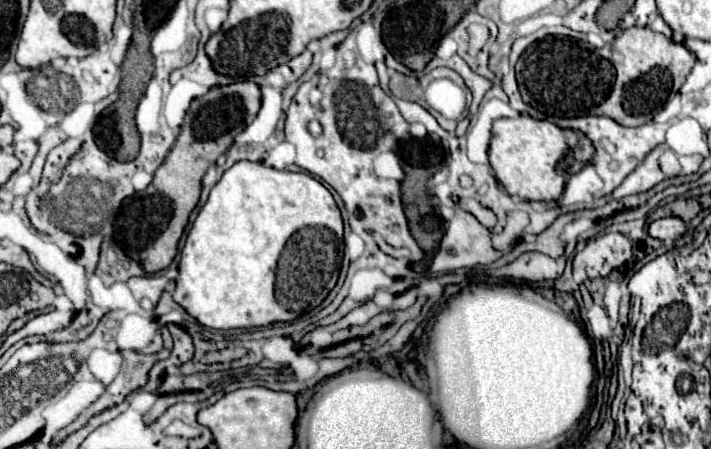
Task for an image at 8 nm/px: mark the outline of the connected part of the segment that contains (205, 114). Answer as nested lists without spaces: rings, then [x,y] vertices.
[[[235,82],[229,86],[211,88],[205,96],[191,102],[181,126],[181,134],[177,136],[177,142],[165,162],[155,172],[153,182],[145,190],[125,198],[115,218],[115,242],[121,244],[121,250],[137,260],[145,272],[159,272],[173,262],[187,218],[199,202],[201,178],[207,166],[231,146],[233,136],[243,126],[253,122],[259,108],[261,90],[255,82]]]

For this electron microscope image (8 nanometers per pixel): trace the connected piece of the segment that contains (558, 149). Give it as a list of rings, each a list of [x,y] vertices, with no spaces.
[[[519,114],[517,118],[499,118],[493,122],[489,164],[503,188],[521,200],[559,200],[567,178],[579,172],[591,158],[593,146],[581,132],[561,130],[551,122],[535,120],[529,114]]]

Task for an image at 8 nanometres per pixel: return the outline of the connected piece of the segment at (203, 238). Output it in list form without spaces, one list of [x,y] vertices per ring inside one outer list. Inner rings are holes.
[[[249,160],[235,162],[221,176],[221,180],[211,188],[205,206],[197,214],[197,218],[195,218],[189,234],[187,234],[187,242],[185,242],[183,252],[181,252],[179,278],[177,278],[177,288],[173,292],[173,300],[177,304],[181,304],[199,324],[203,324],[207,328],[215,328],[215,330],[261,328],[261,326],[269,326],[273,322],[297,320],[299,316],[303,316],[303,314],[311,312],[313,308],[317,308],[325,300],[325,296],[333,290],[333,286],[337,282],[337,276],[339,276],[339,266],[341,266],[341,258],[339,258],[341,242],[343,242],[341,212],[339,212],[339,208],[335,204],[335,198],[331,196],[331,192],[321,182],[317,182],[309,174],[289,172],[289,170],[275,170],[275,168],[269,168],[269,166],[261,164],[261,162],[249,162]]]

